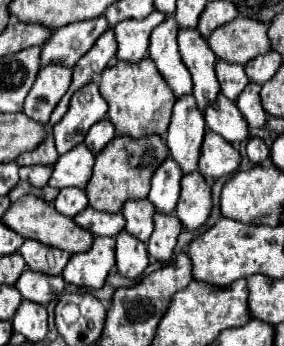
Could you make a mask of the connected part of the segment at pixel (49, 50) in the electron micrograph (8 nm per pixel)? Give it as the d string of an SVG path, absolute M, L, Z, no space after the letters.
M104 16L72 22L54 30L48 42L44 42L42 46L42 66L62 64L72 68L106 30L108 22Z

